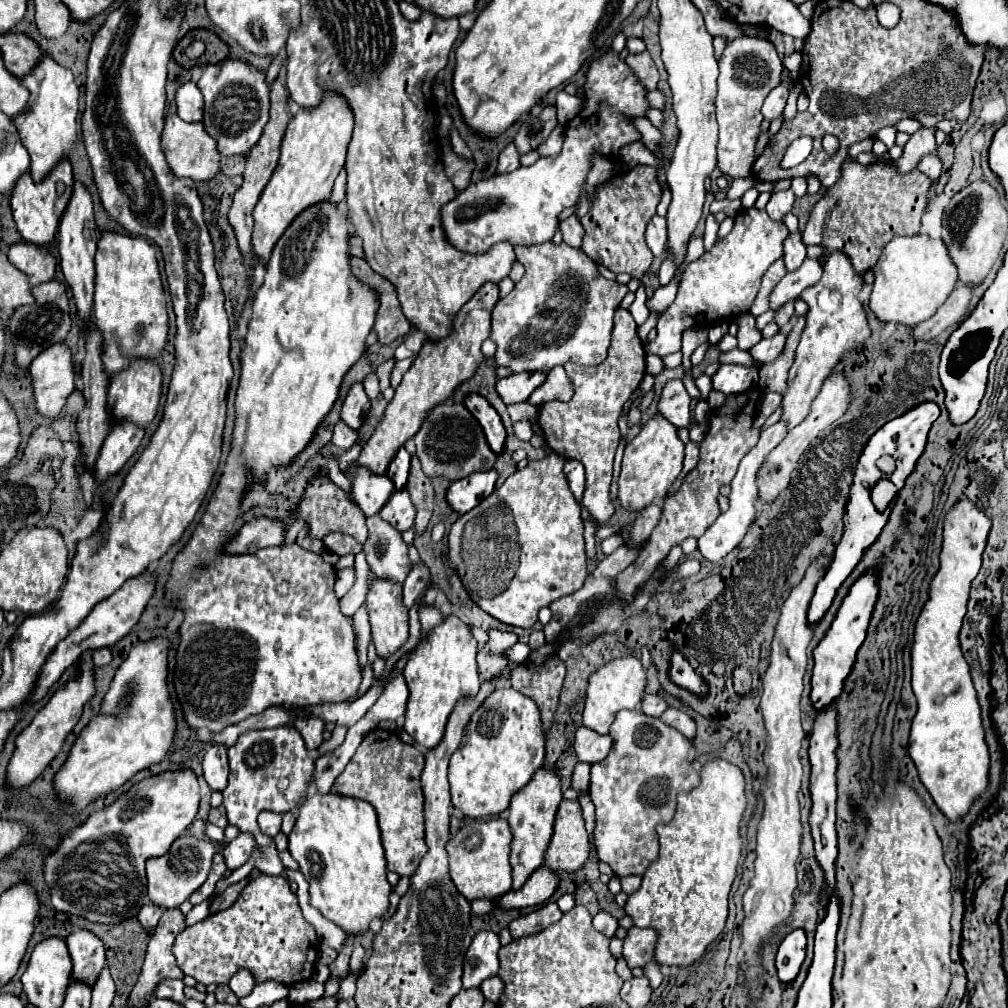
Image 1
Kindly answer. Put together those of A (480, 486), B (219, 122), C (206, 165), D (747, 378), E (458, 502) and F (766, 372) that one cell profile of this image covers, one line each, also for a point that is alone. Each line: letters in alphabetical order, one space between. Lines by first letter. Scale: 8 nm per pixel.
A E
B
C
D
F

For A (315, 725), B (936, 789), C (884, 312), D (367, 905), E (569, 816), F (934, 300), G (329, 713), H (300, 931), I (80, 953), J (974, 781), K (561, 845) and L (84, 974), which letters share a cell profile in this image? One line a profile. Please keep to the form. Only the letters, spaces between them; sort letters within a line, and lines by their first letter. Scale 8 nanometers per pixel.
A
B J
C F
D
E K
G
H
I L

